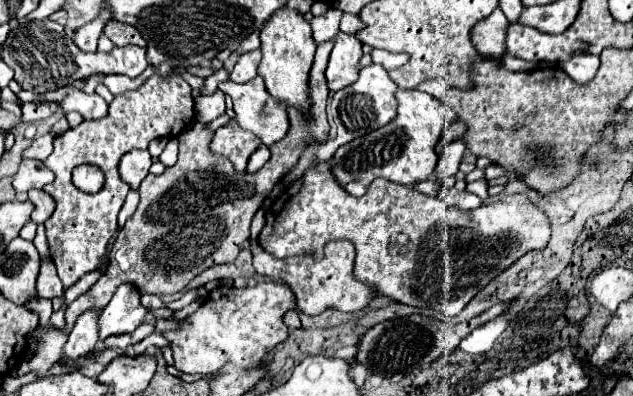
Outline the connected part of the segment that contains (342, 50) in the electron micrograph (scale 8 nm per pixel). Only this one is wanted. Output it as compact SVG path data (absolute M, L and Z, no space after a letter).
M343 32L335 36L335 46L325 72L331 92L337 92L357 80L361 56L363 56L361 44L355 36L343 34Z

